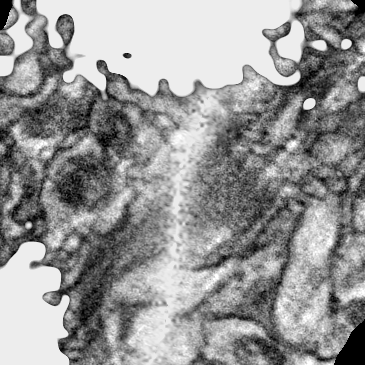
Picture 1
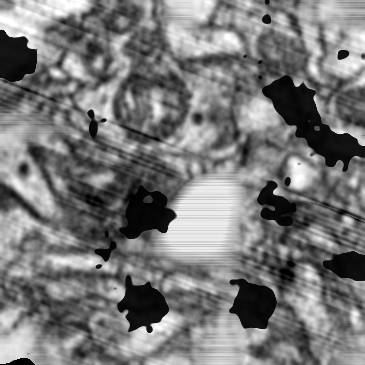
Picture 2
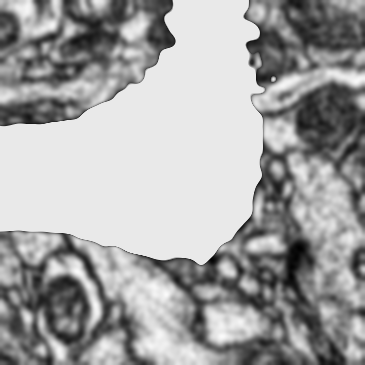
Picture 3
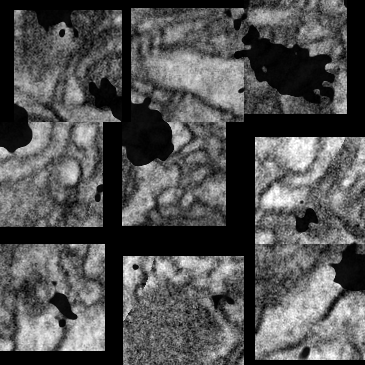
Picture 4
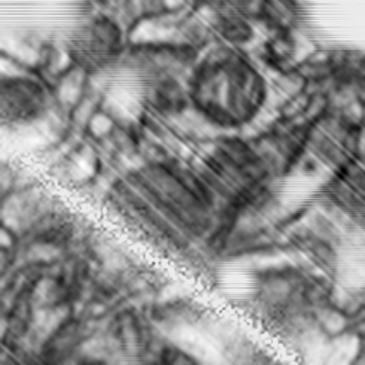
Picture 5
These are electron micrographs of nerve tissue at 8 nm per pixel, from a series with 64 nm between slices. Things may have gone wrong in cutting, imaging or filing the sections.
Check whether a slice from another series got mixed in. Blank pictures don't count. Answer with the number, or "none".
none

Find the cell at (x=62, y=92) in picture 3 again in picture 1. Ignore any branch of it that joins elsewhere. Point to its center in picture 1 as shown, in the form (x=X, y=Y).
(x=82, y=193)

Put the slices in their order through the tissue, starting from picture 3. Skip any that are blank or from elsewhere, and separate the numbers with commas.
3, 1, 4, 5, 2

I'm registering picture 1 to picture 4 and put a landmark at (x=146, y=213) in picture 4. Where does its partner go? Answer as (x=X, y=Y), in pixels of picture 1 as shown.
(x=96, y=233)

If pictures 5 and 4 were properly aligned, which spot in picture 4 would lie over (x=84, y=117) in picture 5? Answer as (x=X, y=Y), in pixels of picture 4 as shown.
(x=66, y=126)

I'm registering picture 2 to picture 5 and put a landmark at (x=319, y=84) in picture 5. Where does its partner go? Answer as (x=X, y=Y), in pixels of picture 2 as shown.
(x=58, y=101)

